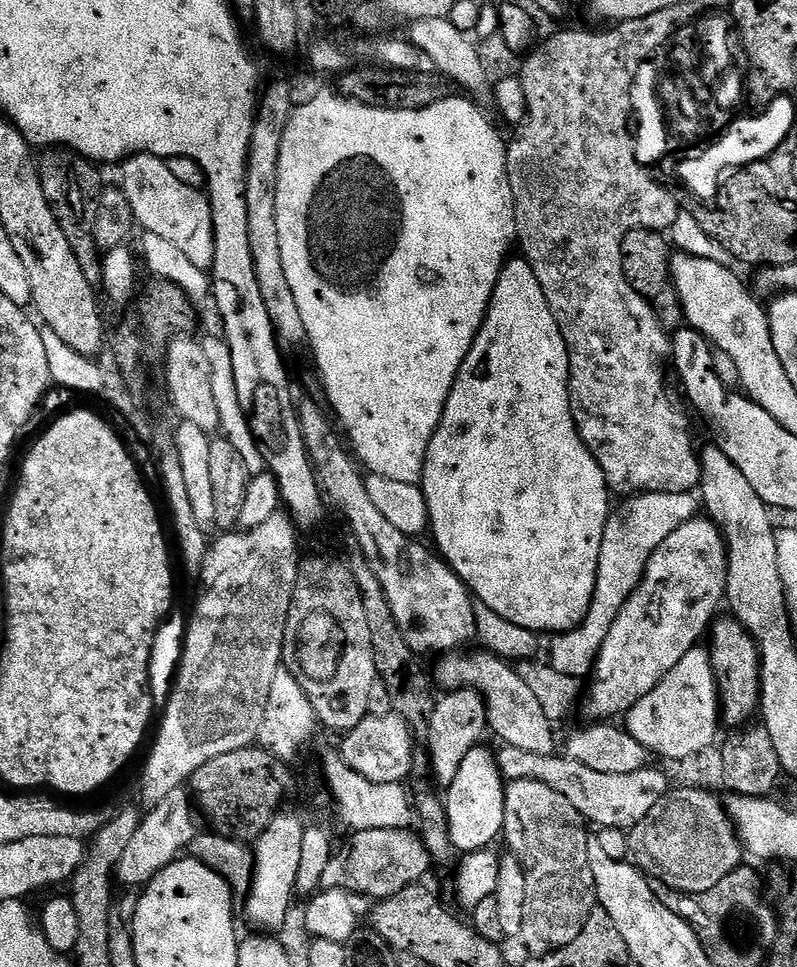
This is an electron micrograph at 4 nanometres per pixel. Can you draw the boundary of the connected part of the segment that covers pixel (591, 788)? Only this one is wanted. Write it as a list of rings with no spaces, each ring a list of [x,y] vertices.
[[[504,744],[501,752],[495,753],[496,765],[505,781],[538,780],[558,790],[578,810],[589,825],[601,828],[621,828],[631,830],[669,791],[670,783],[655,766],[642,770],[634,770],[634,774],[602,774],[599,770],[590,770],[590,766],[582,766],[582,762],[573,760],[567,755],[530,754],[526,750],[518,750],[518,746]]]

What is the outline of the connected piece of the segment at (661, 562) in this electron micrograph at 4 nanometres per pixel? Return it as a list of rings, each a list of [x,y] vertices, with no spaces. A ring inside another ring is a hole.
[[[697,518],[697,519],[691,520],[690,522],[686,522],[682,526],[678,526],[678,530],[674,530],[674,534],[670,534],[670,538],[666,538],[666,542],[662,542],[662,546],[658,546],[658,550],[654,550],[654,554],[650,558],[650,562],[648,563],[648,565],[646,566],[646,570],[644,571],[643,580],[640,581],[640,585],[637,586],[637,588],[634,590],[634,594],[632,595],[632,597],[629,598],[626,603],[624,603],[622,610],[618,614],[618,618],[612,623],[612,625],[610,626],[610,630],[606,634],[606,642],[602,644],[602,650],[597,656],[594,657],[594,663],[592,666],[590,676],[591,676],[591,679],[594,678],[596,679],[596,681],[594,681],[593,684],[589,686],[589,688],[587,685],[586,699],[583,701],[583,704],[585,703],[584,704],[585,710],[588,711],[590,715],[592,715],[591,719],[596,722],[604,722],[604,721],[607,721],[609,718],[616,718],[612,716],[623,717],[625,714],[629,712],[629,710],[632,709],[633,706],[636,705],[636,703],[639,700],[641,700],[642,698],[646,698],[646,694],[650,694],[650,690],[654,690],[654,686],[658,686],[658,682],[662,682],[662,678],[666,674],[670,674],[670,670],[674,670],[674,666],[678,666],[678,662],[682,662],[682,658],[686,658],[686,654],[690,654],[690,650],[692,648],[697,647],[697,645],[701,643],[700,635],[702,635],[703,632],[705,635],[705,633],[707,633],[709,629],[711,629],[714,621],[717,619],[717,616],[718,616],[718,613],[716,613],[716,611],[719,610],[720,604],[722,608],[722,605],[725,603],[727,591],[728,591],[728,546],[727,544],[724,543],[724,533],[721,532],[720,525],[717,524],[716,521],[711,518]]]

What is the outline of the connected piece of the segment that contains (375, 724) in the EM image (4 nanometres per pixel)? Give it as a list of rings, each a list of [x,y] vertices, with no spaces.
[[[369,714],[362,722],[358,722],[358,726],[351,728],[343,740],[343,758],[355,772],[362,774],[362,778],[370,778],[370,782],[379,784],[403,785],[412,776],[414,733],[401,716]]]

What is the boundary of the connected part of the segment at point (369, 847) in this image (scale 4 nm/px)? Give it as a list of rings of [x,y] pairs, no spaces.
[[[361,828],[351,833],[348,845],[337,851],[326,866],[326,874],[322,874],[320,888],[345,888],[347,892],[360,896],[373,896],[379,902],[406,890],[412,884],[419,884],[424,875],[434,868],[432,856],[426,850],[423,841],[415,831],[408,828]]]

